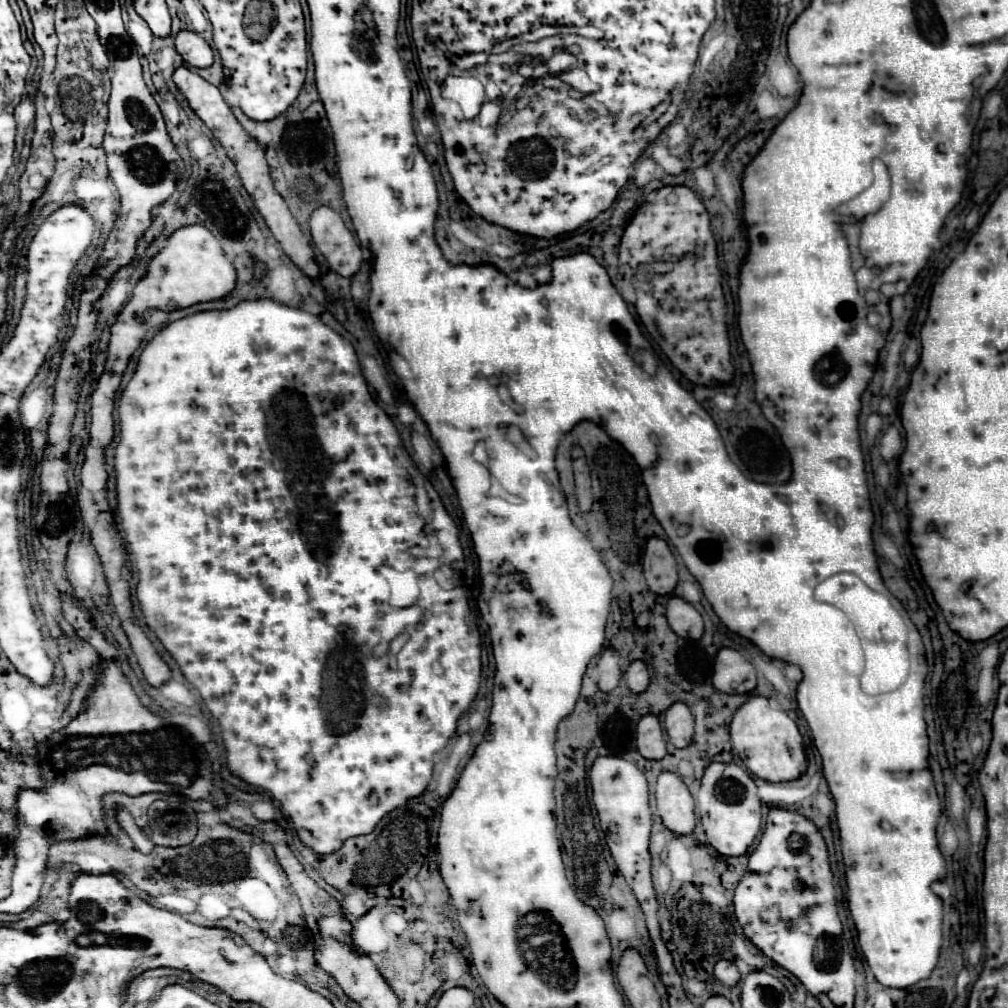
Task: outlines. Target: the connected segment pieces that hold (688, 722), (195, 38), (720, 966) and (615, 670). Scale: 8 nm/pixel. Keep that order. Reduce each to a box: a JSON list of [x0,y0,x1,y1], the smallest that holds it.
[[664,703,694,749],[176,31,212,67],[714,961,740,987],[596,647,622,693]]

